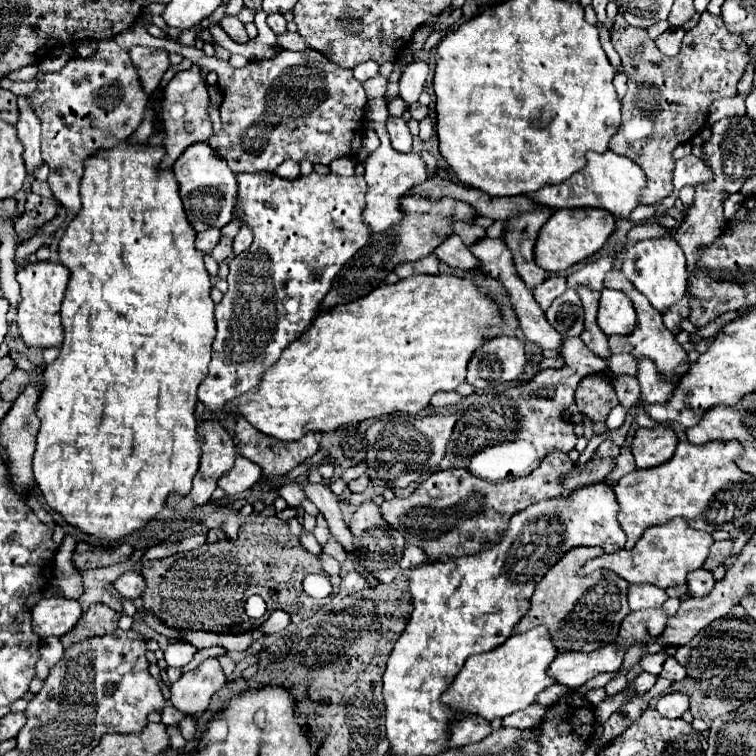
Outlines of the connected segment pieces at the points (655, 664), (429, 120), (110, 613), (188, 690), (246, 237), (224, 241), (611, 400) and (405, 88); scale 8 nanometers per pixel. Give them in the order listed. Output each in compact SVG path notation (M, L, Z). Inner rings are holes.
M662 650L662 652L658 652L658 654L644 656L644 658L640 660L640 666L642 666L646 672L650 672L650 674L658 676L658 674L660 674L660 670L662 670L662 664L664 664L664 660L666 660L666 658L668 658L668 654Z
M430 102L430 114L420 122L420 131L418 136L422 140L428 140L434 134L434 122L436 122L436 112L434 112L434 102Z
M94 604L88 608L88 612L82 614L82 618L76 622L76 626L60 638L60 642L64 648L68 648L76 642L94 638L96 634L108 634L118 628L118 618L120 618L120 612L116 612L104 604Z
M208 658L170 686L170 704L186 714L202 714L208 708L212 694L224 684L226 676L218 660Z
M240 220L240 224L242 224L242 228L240 228L238 236L234 238L234 252L236 252L236 254L242 254L242 252L248 250L250 244L252 244L252 232L250 232L250 228L248 228L242 220Z
M222 236L220 242L216 244L216 248L212 250L212 258L214 258L216 262L222 262L222 260L226 260L230 254L232 254L232 238L230 238L230 236Z
M590 374L576 388L576 406L592 422L594 434L608 432L606 416L618 404L618 396L606 374Z
M412 62L406 66L400 78L400 98L406 102L406 108L410 108L422 94L428 80L428 72L430 68L426 62Z

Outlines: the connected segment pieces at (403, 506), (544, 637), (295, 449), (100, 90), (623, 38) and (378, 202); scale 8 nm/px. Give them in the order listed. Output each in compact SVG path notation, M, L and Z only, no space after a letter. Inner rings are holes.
M552 452L544 458L538 470L530 476L508 480L502 484L482 482L466 470L440 470L424 480L408 498L392 498L382 502L380 514L384 520L398 530L408 544L422 548L430 558L436 560L448 556L476 554L480 548L488 548L500 540L500 534L508 528L508 520L546 498L562 496L560 476L572 470L574 464L564 452Z
M536 626L522 634L512 634L502 646L494 648L492 652L474 654L466 660L462 672L452 682L452 688L442 694L442 704L458 714L478 716L486 722L496 718L504 718L516 710L530 706L538 692L552 686L552 678L548 678L548 662L556 658L558 650L554 648L548 628Z
M236 418L236 450L240 456L252 460L254 464L258 464L262 468L262 482L272 484L278 476L286 476L294 466L298 466L300 462L312 458L318 452L318 442L314 438L314 434L306 434L300 442L276 442L274 438L264 438L264 434L260 434L258 430L252 430L252 426L248 426L248 422L244 422L242 418Z
M102 40L94 56L72 58L62 66L62 70L44 74L44 78L36 86L36 92L28 94L26 98L30 100L34 114L38 116L42 126L42 158L50 168L48 184L52 188L52 194L66 210L76 214L80 210L80 176L86 158L128 140L144 118L148 96L140 86L136 68L132 66L132 60L128 58L128 52L124 48L120 48L114 40Z
M702 12L698 24L686 32L684 40L682 40L682 48L680 54L670 58L666 54L662 54L654 40L648 38L646 30L636 28L632 24L628 24L624 20L622 14L616 16L614 20L614 28L612 28L612 44L616 48L616 52L622 58L622 68L628 76L628 92L622 100L622 124L618 128L618 132L612 136L610 140L610 150L622 156L628 156L630 160L634 160L646 174L646 186L640 192L640 204L660 204L660 200L664 200L666 196L670 196L670 188L672 188L672 170L674 170L674 158L672 158L672 150L682 144L688 142L692 136L696 136L702 128L704 128L704 120L708 114L708 106L716 100L716 98L732 98L736 96L736 84L744 74L744 68L748 64L748 50L750 46L744 42L742 34L732 34L726 30L722 16L712 16L710 12ZM640 88L648 88L646 94L648 98L638 100L636 96L640 96Z
M372 98L368 100L365 108L365 117L370 118L374 122L374 130L380 138L380 146L376 152L372 152L368 156L368 160L364 162L366 166L366 174L364 180L368 184L368 192L366 192L366 208L362 212L362 220L368 226L370 232L378 232L378 230L388 230L392 224L398 224L402 220L402 204L400 198L406 196L410 192L412 186L418 186L422 182L426 182L428 174L426 174L426 162L422 160L422 156L410 152L410 154L400 154L396 150L392 150L390 142L388 142L388 132L386 130L386 119L388 119L388 108L386 98Z

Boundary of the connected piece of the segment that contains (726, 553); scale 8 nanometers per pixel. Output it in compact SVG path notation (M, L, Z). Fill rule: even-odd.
M724 540L724 542L714 542L710 546L710 554L704 562L704 570L714 570L716 566L724 564L730 558L730 550L732 550L732 540Z

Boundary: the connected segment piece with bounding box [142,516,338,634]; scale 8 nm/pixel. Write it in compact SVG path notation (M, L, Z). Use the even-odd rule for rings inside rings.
M256 516L252 522L240 526L236 542L222 540L220 544L202 544L190 552L178 552L162 560L142 562L142 576L146 580L142 600L144 608L170 628L242 634L262 626L262 622L276 608L310 618L336 596L338 578L330 578L332 594L326 600L310 598L302 590L302 580L308 574L326 574L318 556L304 550L300 540L292 536L288 526L276 516ZM268 590L278 590L278 606L268 606L268 612L258 620L248 618L244 612L246 600L252 594L260 594L264 600L270 600Z

